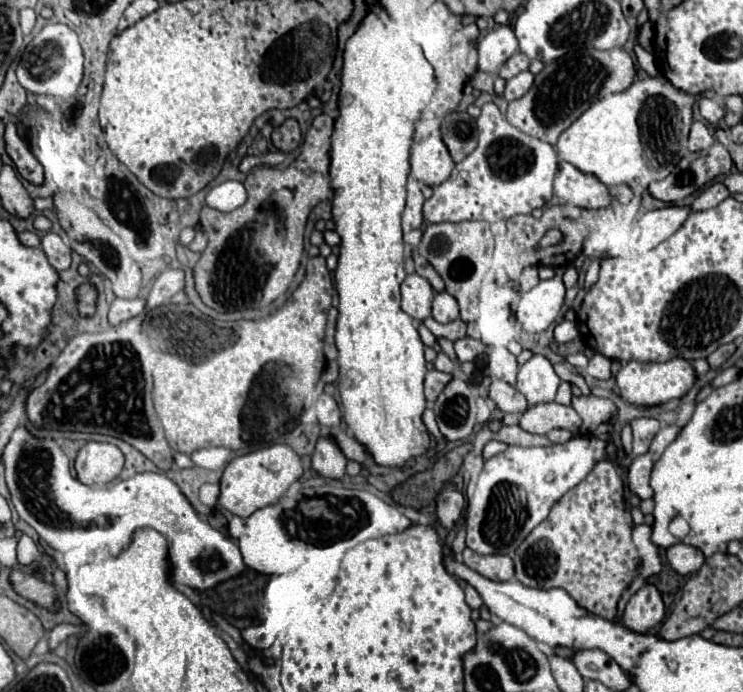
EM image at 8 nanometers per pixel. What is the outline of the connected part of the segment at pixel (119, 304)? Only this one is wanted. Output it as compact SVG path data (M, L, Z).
M115 299L111 303L111 309L109 309L109 323L117 325L117 323L123 323L125 319L137 317L143 311L143 305L145 305L143 299L135 299L135 301Z

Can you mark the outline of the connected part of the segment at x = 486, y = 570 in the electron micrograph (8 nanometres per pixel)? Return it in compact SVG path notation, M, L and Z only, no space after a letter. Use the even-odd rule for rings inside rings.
M469 547L463 551L463 563L473 571L481 573L491 581L511 581L515 579L513 561L509 555L477 555Z

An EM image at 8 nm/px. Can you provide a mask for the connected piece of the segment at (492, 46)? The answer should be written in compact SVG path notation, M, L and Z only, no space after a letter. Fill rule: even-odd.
M499 25L493 31L489 31L479 47L479 71L485 73L497 73L499 67L517 51L517 37L509 25Z

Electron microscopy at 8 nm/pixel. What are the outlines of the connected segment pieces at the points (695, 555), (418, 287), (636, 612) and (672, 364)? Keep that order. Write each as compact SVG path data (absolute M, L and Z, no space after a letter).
M677 543L677 545L669 547L667 549L667 559L679 575L695 573L705 563L705 557L703 557L701 549L685 545L685 543Z
M411 273L405 277L405 281L401 283L401 309L405 313L409 313L413 319L423 321L431 315L431 303L435 297L435 291L431 289L429 281L423 279L417 273Z
M647 583L637 593L631 595L623 613L623 625L631 631L647 633L663 622L663 617L665 617L665 605L661 593L655 585Z
M677 357L669 359L665 363L639 363L639 361L629 361L627 365L621 367L621 371L615 375L619 395L637 407L653 407L653 405L663 405L671 399L683 397L695 383L695 369L689 361Z

